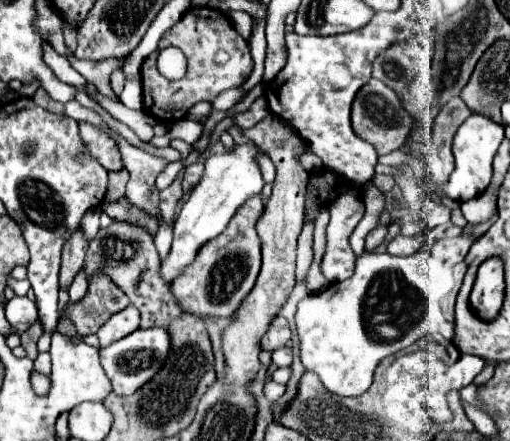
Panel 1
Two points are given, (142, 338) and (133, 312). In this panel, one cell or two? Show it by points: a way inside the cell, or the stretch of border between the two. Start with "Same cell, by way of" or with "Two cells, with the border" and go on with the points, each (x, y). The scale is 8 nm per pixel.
Two cells, with the border (101, 348), (108, 347), (111, 343), (115, 343), (115, 341), (123, 339), (123, 337), (130, 335), (133, 331), (140, 329)

